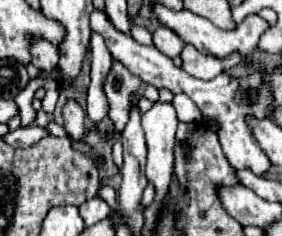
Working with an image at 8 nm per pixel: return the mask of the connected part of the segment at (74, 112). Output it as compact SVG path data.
M73 99L67 101L65 109L63 109L63 117L65 117L65 131L71 139L79 141L83 139L83 133L85 133L85 111L81 109L81 105Z

